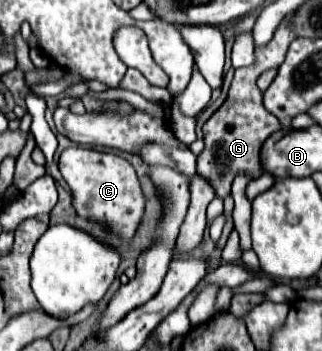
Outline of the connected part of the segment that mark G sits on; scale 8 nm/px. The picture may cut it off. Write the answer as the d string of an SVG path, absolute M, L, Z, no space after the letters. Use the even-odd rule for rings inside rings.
M283 21L277 27L271 43L255 49L257 63L253 67L235 69L235 77L233 77L233 83L229 87L225 103L203 125L205 149L197 157L197 175L203 177L213 187L213 191L219 199L225 199L227 195L231 195L231 183L239 173L245 173L245 175L257 179L265 171L261 165L261 159L259 159L259 151L261 151L263 141L271 133L281 129L281 123L275 115L265 111L265 107L261 103L261 91L259 91L255 81L263 71L267 71L271 67L279 67L283 63L285 53L289 49L289 43L293 39L295 39L293 31L289 31L289 27L285 27L285 21Z

